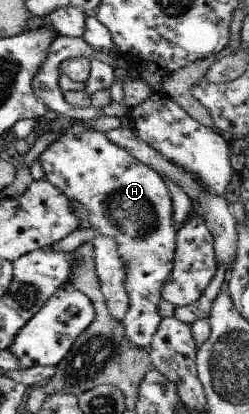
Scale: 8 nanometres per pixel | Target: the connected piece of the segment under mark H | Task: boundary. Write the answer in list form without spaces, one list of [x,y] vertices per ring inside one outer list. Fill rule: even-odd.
[[[73,120],[58,139],[38,154],[37,160],[46,181],[58,188],[69,200],[82,203],[88,210],[88,220],[83,224],[94,227],[97,235],[108,236],[115,241],[125,267],[125,290],[129,297],[129,308],[121,319],[123,332],[131,344],[146,349],[154,340],[161,322],[156,305],[161,300],[159,293],[162,282],[169,276],[175,250],[177,229],[171,216],[171,197],[165,181],[154,170],[126,153],[124,148],[112,143],[104,132],[86,128],[81,120]]]

